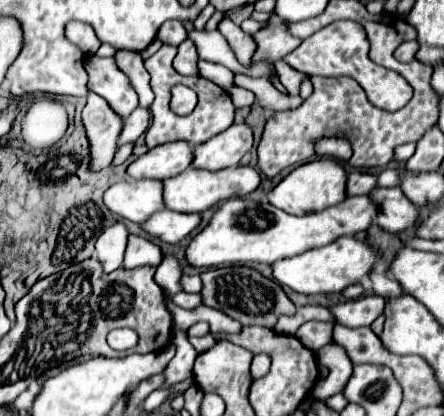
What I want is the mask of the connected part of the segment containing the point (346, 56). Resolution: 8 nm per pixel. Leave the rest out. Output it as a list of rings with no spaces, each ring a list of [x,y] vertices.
[[[338,20],[332,22],[330,26],[318,30],[316,34],[308,36],[300,48],[296,48],[290,56],[286,56],[286,62],[300,70],[306,72],[310,76],[352,76],[368,94],[368,100],[384,110],[398,110],[402,108],[410,98],[412,98],[412,88],[410,84],[398,76],[398,72],[394,74],[386,74],[386,70],[378,64],[374,64],[368,58],[368,38],[366,38],[366,30],[362,24],[352,22],[352,20]]]

